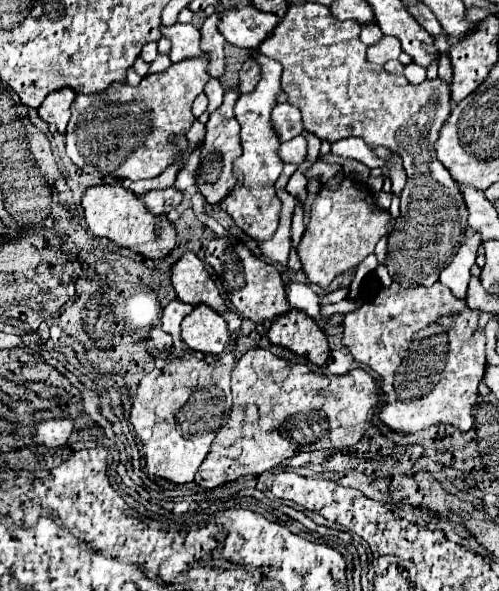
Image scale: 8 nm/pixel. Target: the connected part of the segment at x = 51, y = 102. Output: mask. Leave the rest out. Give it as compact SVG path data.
M66 87L66 91L54 91L54 95L46 97L42 107L38 109L38 115L42 121L46 121L50 127L54 127L58 133L66 133L66 125L70 119L70 105L74 101L74 91Z

